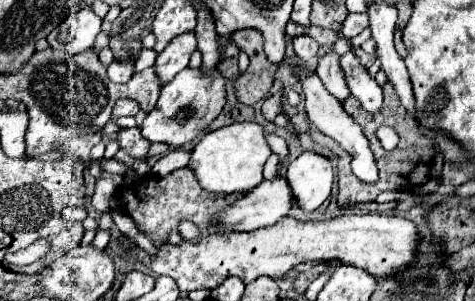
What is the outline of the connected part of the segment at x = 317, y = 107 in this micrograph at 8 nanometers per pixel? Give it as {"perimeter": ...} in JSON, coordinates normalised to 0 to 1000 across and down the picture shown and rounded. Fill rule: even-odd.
{"perimeter":[[[629,216],[621,223],[621,243],[634,256],[638,269],[638,322],[642,322],[642,362],[646,362],[646,389],[651,402],[684,449],[693,449],[697,462],[705,462],[731,508],[739,508],[743,522],[743,575],[752,595],[760,595],[764,608],[777,608],[777,615],[789,615],[794,608],[794,581],[798,581],[798,561],[794,561],[794,535],[785,522],[785,502],[777,495],[777,462],[768,455],[760,415],[752,415],[722,362],[722,349],[680,289],[676,262],[663,249],[663,243],[651,243],[642,236],[642,216]]]}

